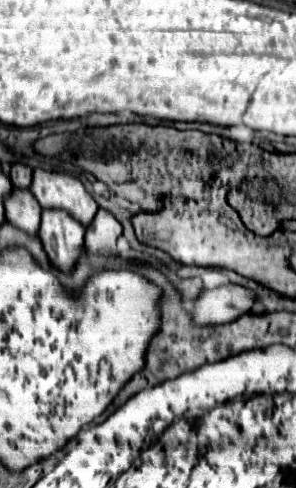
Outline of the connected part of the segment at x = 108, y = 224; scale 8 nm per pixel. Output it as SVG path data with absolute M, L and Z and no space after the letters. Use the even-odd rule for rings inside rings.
M98 210L94 222L86 228L86 250L90 254L118 256L116 242L122 236L122 224L106 210Z

